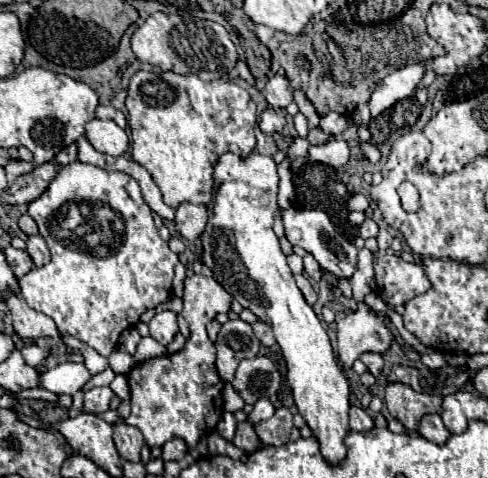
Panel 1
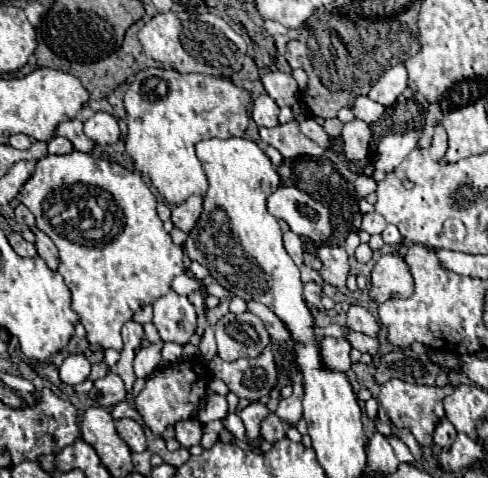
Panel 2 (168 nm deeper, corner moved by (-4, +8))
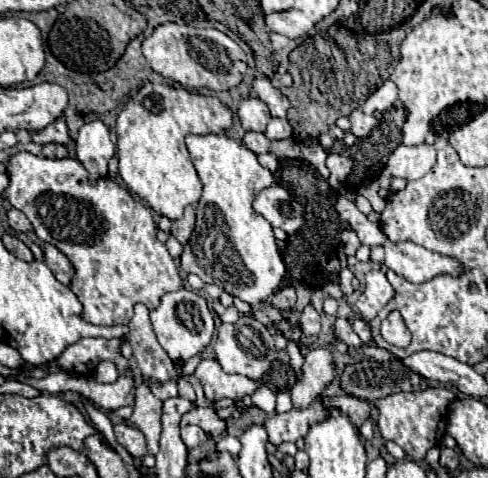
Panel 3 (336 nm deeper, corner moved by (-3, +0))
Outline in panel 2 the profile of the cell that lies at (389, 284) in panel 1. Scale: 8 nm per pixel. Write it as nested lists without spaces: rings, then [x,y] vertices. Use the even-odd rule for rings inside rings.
[[[385,254],[371,270],[369,296],[379,304],[389,298],[409,298],[413,294],[413,278],[401,256]]]

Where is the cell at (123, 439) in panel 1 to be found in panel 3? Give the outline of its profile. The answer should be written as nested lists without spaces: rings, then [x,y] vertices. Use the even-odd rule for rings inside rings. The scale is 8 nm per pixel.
[[[126,424],[114,426],[114,434],[118,444],[122,444],[134,458],[142,458],[146,454],[146,438],[140,430],[130,428]]]

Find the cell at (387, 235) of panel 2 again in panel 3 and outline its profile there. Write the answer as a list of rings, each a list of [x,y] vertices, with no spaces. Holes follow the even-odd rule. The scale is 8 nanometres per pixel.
[[[386,240],[384,250],[386,250],[384,264],[396,274],[404,276],[406,280],[412,280],[414,284],[428,282],[440,274],[458,276],[464,272],[464,266],[456,258],[430,252],[412,242]]]

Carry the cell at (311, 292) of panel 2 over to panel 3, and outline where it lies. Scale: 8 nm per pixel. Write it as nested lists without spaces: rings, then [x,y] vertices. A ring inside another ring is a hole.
[[[308,304],[300,314],[300,326],[304,332],[304,342],[314,344],[320,332],[320,314],[314,310],[312,304]]]

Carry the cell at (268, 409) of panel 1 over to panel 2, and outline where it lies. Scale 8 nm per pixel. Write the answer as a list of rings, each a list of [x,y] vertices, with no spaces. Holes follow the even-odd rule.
[[[259,402],[249,404],[247,408],[243,408],[239,412],[239,418],[243,420],[243,426],[245,426],[245,434],[247,434],[247,438],[251,442],[259,438],[259,424],[265,420],[267,414],[269,414],[267,406],[265,404],[259,404]]]

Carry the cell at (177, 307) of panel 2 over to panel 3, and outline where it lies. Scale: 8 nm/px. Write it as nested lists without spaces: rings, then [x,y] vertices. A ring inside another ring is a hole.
[[[186,288],[166,294],[164,300],[160,302],[160,306],[150,312],[150,320],[152,320],[160,346],[166,350],[166,354],[176,364],[184,364],[188,358],[200,354],[208,346],[208,342],[212,340],[212,334],[214,334],[212,312],[204,306],[204,302],[198,294],[194,294],[192,290],[186,290]]]

